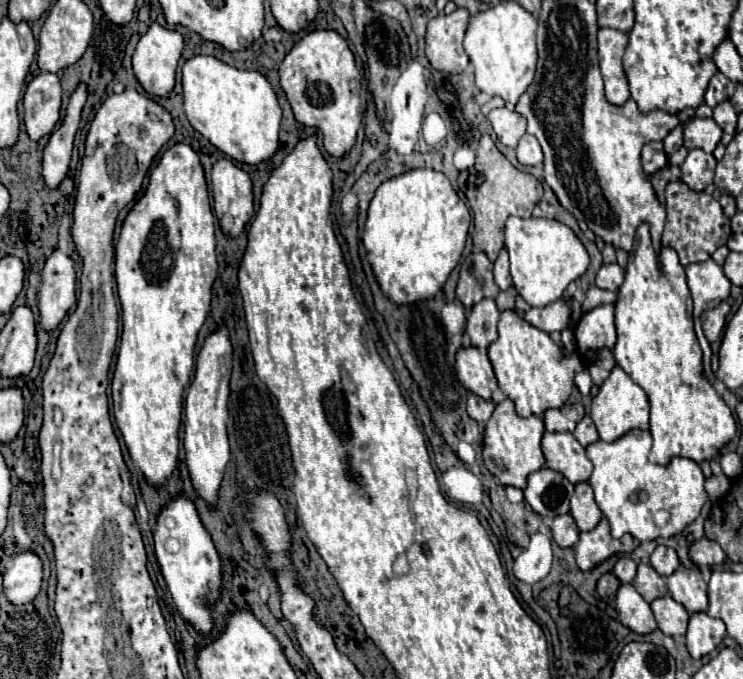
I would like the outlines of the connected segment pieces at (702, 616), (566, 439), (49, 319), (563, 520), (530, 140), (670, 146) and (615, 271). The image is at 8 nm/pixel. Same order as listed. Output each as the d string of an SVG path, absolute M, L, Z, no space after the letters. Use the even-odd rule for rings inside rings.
M704 611L690 617L686 631L686 647L694 659L702 659L710 651L714 651L724 637L726 625L720 619L714 619Z
M546 431L542 437L542 453L546 457L546 467L562 473L570 483L588 481L592 463L572 433Z
M54 249L54 253L46 259L46 265L42 269L42 285L38 293L40 325L46 331L56 329L74 303L76 303L74 261L60 249Z
M570 513L554 517L552 537L554 537L554 541L556 541L560 547L574 547L574 545L578 543L578 535L580 535L580 529L578 529L578 525L574 523L574 519L572 519Z
M524 135L516 147L516 155L518 161L522 165L542 165L542 149L538 139L534 139L534 135Z
M678 125L666 139L664 139L664 149L668 155L672 155L674 151L678 151L682 147L682 127Z
M618 263L602 265L596 275L596 285L608 291L616 291L622 285L622 281L624 281L624 269Z

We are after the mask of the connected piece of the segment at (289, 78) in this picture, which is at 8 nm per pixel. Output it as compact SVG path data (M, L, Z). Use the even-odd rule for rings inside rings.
M332 29L312 31L306 37L302 37L298 43L294 43L290 53L280 63L278 73L280 73L280 85L288 97L288 103L294 111L296 121L322 131L324 147L330 155L342 157L344 153L348 153L356 143L356 133L358 133L358 127L362 125L362 111L360 111L360 71L354 63L354 55L346 39Z

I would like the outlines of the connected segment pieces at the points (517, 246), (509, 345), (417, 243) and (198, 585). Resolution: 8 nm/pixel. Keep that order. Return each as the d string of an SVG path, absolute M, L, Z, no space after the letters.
M508 217L504 247L510 253L510 271L516 291L530 307L546 307L562 297L566 287L586 273L590 265L588 251L570 227L542 217Z
M510 309L500 315L498 339L488 347L488 357L494 367L498 387L514 401L520 417L528 417L530 413L542 415L546 409L562 407L574 389L574 373L585 369L578 353L566 357L548 333L526 323Z
M410 169L388 179L374 193L362 243L382 291L394 303L434 297L460 261L470 227L470 211L448 177L434 169Z
M178 497L162 509L154 529L154 545L162 575L168 583L168 589L180 615L202 637L208 637L214 629L210 603L220 599L222 593L222 565L218 551L198 517L194 503L190 503L186 497Z

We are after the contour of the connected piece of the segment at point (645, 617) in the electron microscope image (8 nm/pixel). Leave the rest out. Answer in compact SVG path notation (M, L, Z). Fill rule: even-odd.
M632 585L618 587L616 611L618 611L620 623L630 627L636 633L646 635L658 627L650 605L642 599L642 595L638 595L638 591Z

